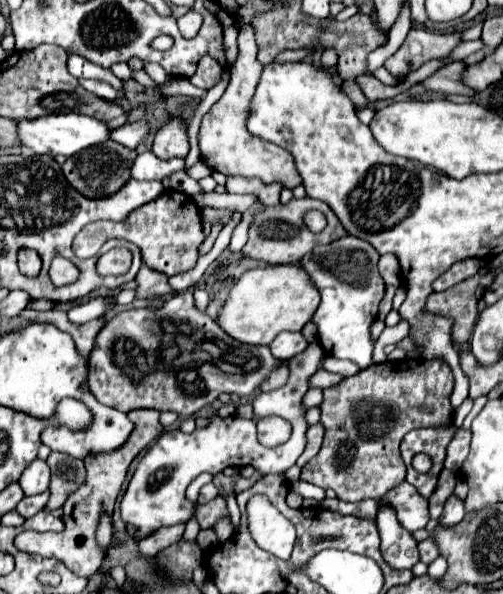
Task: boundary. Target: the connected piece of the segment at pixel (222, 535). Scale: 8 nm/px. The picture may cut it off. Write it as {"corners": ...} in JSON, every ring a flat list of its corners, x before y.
{"corners":[[224,516,224,518,220,518,220,520,218,520,218,522,212,526,212,530,216,532,216,536,218,536,218,540,220,540,220,542,228,540,228,538,232,536,232,532,234,532,232,518,230,518,230,516]]}

